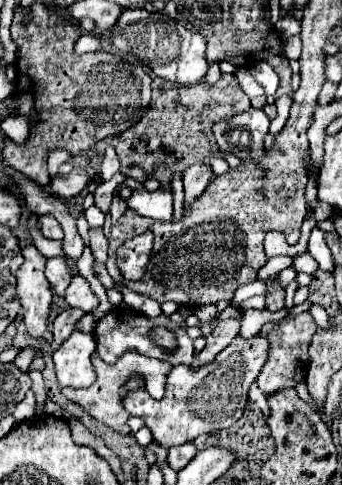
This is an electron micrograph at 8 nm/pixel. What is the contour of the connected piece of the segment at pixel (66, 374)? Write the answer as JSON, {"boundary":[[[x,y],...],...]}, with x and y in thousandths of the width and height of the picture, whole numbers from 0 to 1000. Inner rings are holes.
{"boundary":[[[213,685],[161,726],[155,751],[178,796],[254,800],[278,788],[278,763],[266,755],[266,730],[278,726],[272,689]]]}

